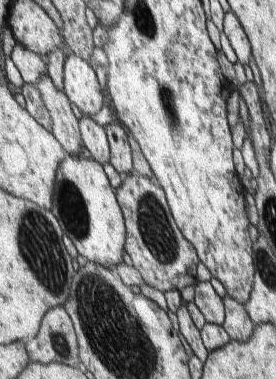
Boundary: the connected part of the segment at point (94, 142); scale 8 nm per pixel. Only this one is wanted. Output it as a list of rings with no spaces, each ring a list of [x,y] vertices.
[[[85,116],[80,119],[80,128],[82,131],[84,147],[89,155],[104,165],[110,163],[112,158],[112,149],[106,132],[106,127],[93,121],[91,116]]]

